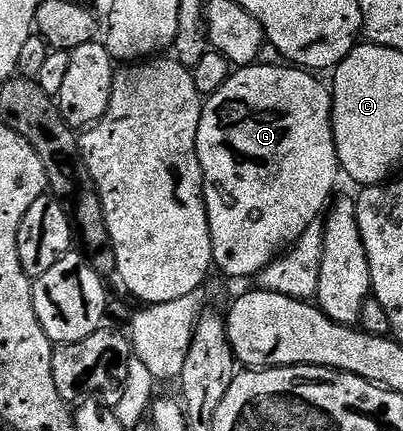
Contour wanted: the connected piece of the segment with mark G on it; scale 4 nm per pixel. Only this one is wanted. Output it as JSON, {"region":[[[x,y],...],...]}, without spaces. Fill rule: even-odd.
{"region":[[[294,64],[245,66],[231,73],[223,87],[204,101],[201,124],[197,128],[197,156],[203,173],[203,199],[207,205],[207,219],[211,229],[211,253],[214,265],[218,269],[220,266],[231,278],[254,279],[258,276],[280,255],[290,250],[310,226],[320,221],[319,213],[326,208],[327,201],[329,201],[328,206],[332,201],[331,193],[334,192],[339,178],[341,179],[341,171],[331,127],[331,91],[315,78],[318,77],[314,73]]]}

